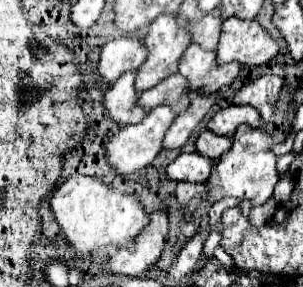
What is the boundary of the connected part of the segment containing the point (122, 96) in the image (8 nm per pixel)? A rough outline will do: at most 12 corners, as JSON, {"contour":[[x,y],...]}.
{"contour":[[134,73],[104,95],[104,109],[118,125],[140,123]]}

